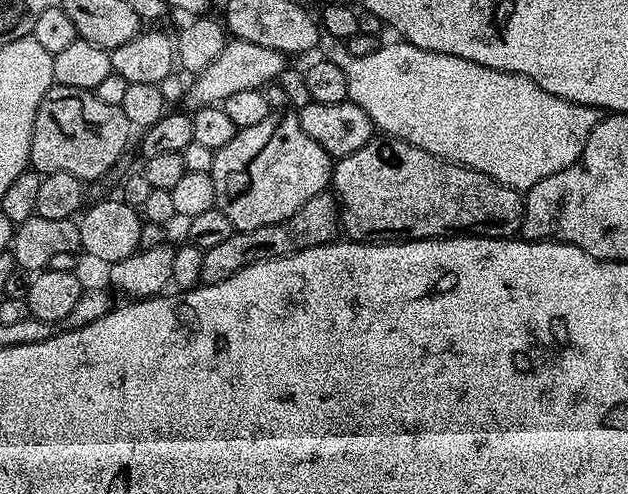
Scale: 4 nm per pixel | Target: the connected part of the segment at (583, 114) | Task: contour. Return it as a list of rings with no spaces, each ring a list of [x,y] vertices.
[[[324,34],[319,49],[328,50],[327,57],[344,67],[348,101],[356,102],[364,109],[377,131],[414,144],[445,162],[469,166],[511,190],[526,192],[538,184],[538,180],[546,180],[546,176],[570,168],[570,164],[582,156],[590,132],[594,132],[601,120],[595,106],[562,100],[534,84],[532,78],[486,68],[458,56],[423,50],[403,40],[395,41],[389,46],[382,44],[370,52],[370,56],[350,58],[345,43]]]

